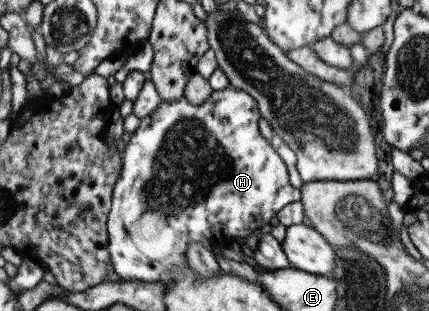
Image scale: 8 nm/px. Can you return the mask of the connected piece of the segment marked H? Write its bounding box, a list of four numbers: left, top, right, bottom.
[107,86,301,282]

